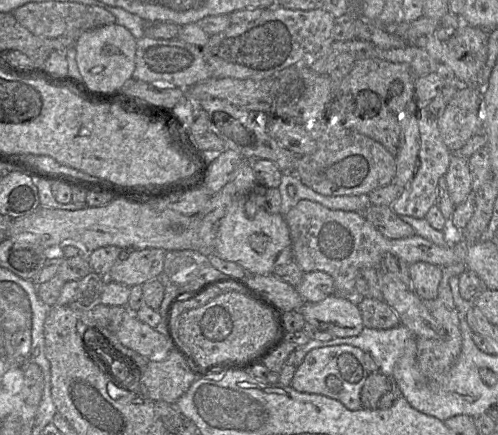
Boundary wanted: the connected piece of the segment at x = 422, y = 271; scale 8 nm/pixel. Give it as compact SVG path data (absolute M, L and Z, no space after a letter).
M415 262L409 265L411 289L422 300L433 300L437 297L442 278L442 267L428 262Z

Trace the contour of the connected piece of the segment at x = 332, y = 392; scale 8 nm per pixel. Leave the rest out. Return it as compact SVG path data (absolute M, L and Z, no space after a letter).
M340 344L310 350L297 368L290 386L298 392L320 394L340 401L349 410L362 408L360 392L371 373L364 363L364 351L360 348Z

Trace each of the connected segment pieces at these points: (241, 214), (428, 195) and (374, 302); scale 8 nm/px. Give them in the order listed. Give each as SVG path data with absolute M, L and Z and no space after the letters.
M237 195L216 227L215 253L223 260L240 265L248 274L272 274L277 266L291 260L290 232L284 216L258 208L253 218L245 213L246 197Z
M417 107L417 119L420 133L417 166L413 177L407 186L402 188L399 197L392 203L391 209L397 215L422 219L425 218L429 209L436 205L438 181L447 172L452 152L447 148L441 137L437 120L429 115L426 108L418 109Z
M367 297L356 299L364 327L385 330L400 324L398 315L385 301Z

